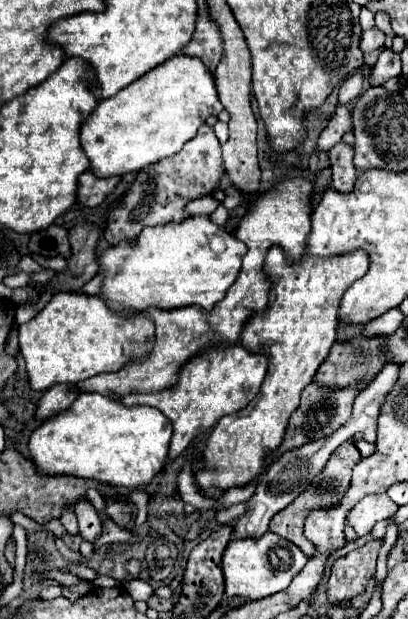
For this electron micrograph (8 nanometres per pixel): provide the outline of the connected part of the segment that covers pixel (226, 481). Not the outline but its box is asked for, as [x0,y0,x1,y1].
[196,246,370,490]

